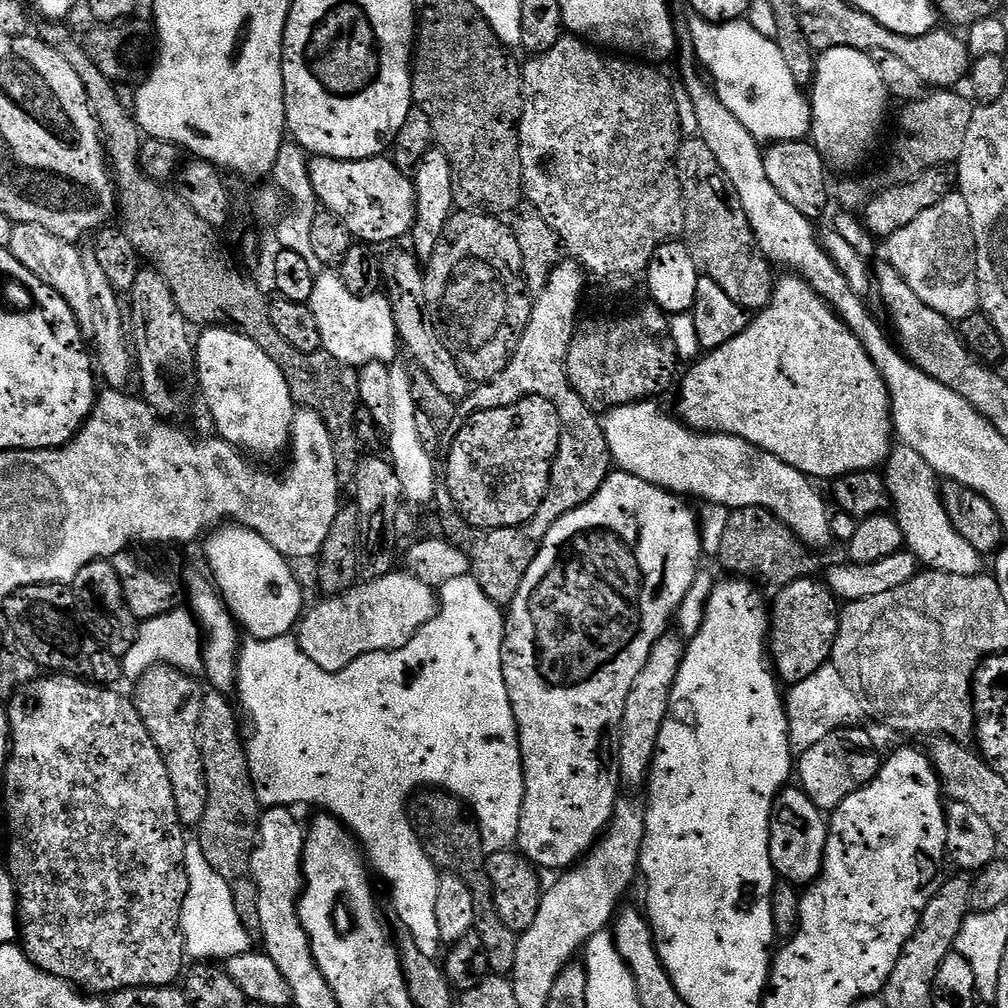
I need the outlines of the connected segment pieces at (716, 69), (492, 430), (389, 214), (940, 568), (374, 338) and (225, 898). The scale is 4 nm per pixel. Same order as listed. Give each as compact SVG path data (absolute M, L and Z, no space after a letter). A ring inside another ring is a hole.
M698 15L691 19L687 35L703 71L712 75L711 83L722 106L726 106L758 142L805 139L812 131L812 105L805 89L794 80L773 37L763 36L744 18L729 20L726 24L713 24Z
M530 395L508 407L476 412L460 427L448 454L446 486L463 523L488 531L518 528L532 520L548 496L553 462L560 450L562 426L558 408L541 395Z
M383 155L371 160L335 160L312 156L308 162L310 182L319 207L340 217L350 234L369 246L388 244L409 235L416 221L416 190L413 181L399 172Z
M897 443L888 453L888 459L882 468L882 475L891 505L894 507L896 521L902 526L902 534L907 551L916 557L925 569L942 574L981 575L985 557L974 550L950 523L950 514L946 514L946 506L940 497L941 481L936 471L918 454L918 450L910 450L910 446Z
M324 270L314 282L314 294L307 303L314 310L318 330L322 333L323 351L349 366L370 362L391 365L397 359L398 337L392 313L392 301L387 295L359 296L346 290L346 282L335 271Z
M198 842L184 845L184 869L188 879L188 893L180 911L180 933L184 935L185 953L196 962L225 962L253 947L249 929L245 928L236 909L233 885L221 878L206 862Z

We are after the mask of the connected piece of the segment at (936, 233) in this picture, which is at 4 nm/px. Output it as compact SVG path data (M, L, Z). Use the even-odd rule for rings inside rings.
M953 190L938 206L930 206L910 222L910 226L902 226L893 236L887 237L888 256L887 263L892 265L902 278L906 278L906 286L926 302L938 314L942 314L948 320L958 322L967 316L977 315L980 302L978 290L978 274L976 273L976 243L974 242L974 230L970 222L970 210L966 207L966 198L962 198L959 190Z

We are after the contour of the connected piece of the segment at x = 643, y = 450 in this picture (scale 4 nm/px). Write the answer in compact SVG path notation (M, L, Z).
M656 402L623 404L620 408L611 409L603 417L602 423L615 467L619 471L628 472L631 476L642 478L642 482L650 482L655 488L675 492L681 498L700 500L699 502L705 505L721 504L731 510L737 508L770 510L793 532L796 539L813 550L821 550L820 548L826 547L828 543L833 543L829 505L826 500L824 505L819 490L815 488L817 485L804 473L794 470L794 466L774 458L774 454L764 452L742 438L727 436L721 432L698 432L688 427L673 413L672 416L668 412L663 412Z

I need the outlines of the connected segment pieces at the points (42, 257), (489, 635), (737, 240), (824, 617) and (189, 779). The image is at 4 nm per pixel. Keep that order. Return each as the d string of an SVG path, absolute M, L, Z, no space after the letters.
M13 224L8 247L11 248L14 258L26 266L33 276L50 286L70 306L74 318L78 322L81 332L90 338L94 334L93 314L90 307L89 281L86 279L83 265L83 251L73 241L63 240L50 230L33 224Z
M469 574L462 578L450 578L450 582L446 582L442 587L438 589L438 611L436 617L430 622L426 622L426 626L422 626L414 634L414 638L410 638L410 642L406 642L406 646L401 648L395 648L392 652L375 652L374 654L366 654L362 658L358 658L354 662L350 662L350 666L346 666L340 672L327 672L322 670L322 666L318 666L314 662L310 662L310 658L306 658L306 654L302 654L300 649L299 639L293 638L291 635L279 636L273 640L253 640L251 638L245 639L240 646L240 659L236 662L236 686L235 691L240 692L240 700L244 703L244 708L248 711L248 716L252 719L252 737L247 737L246 740L246 751L248 754L248 772L252 776L252 782L256 785L256 797L259 798L261 805L264 806L297 806L296 804L317 804L317 809L327 810L331 815L335 816L337 820L343 822L348 831L352 833L353 837L358 841L363 855L366 857L367 863L385 880L386 883L392 887L392 900L396 903L396 914L403 925L401 927L414 938L415 945L418 950L422 951L422 954L432 959L439 957L439 950L442 950L442 940L440 936L440 927L435 917L436 913L436 897L439 892L440 872L435 865L435 861L426 854L423 846L423 841L419 840L415 831L412 827L411 820L408 818L407 807L410 803L410 797L417 790L424 790L427 788L433 788L449 792L454 796L459 797L463 800L471 810L476 823L479 826L480 837L482 838L483 850L485 855L492 855L494 853L509 851L513 845L516 844L518 838L518 822L520 821L520 815L522 814L522 802L524 801L524 763L520 757L520 736L516 732L516 719L512 713L512 707L510 706L510 698L508 697L508 691L506 690L506 682L502 678L502 646L504 645L504 625L506 623L505 613L502 611L501 605L495 604L488 597L488 595L482 590L482 586L476 581L476 577Z
M688 138L681 143L676 168L685 210L682 240L688 245L694 266L701 276L718 282L718 286L738 302L738 306L748 309L749 313L759 313L772 300L774 268L756 242L746 210L742 210L738 194L730 178L726 178L726 170L718 166L710 146L699 138Z
M818 581L790 582L775 593L776 601L770 604L770 659L777 677L788 686L810 678L832 658L842 608L827 583Z
M159 664L146 670L146 674L142 674L142 678L134 684L136 709L150 738L154 738L154 746L158 746L162 754L162 762L166 762L166 774L170 774L174 790L174 806L178 806L178 818L185 826L198 826L202 822L208 801L200 753L200 715L206 692L200 689L200 683L197 677L187 676L174 666Z

